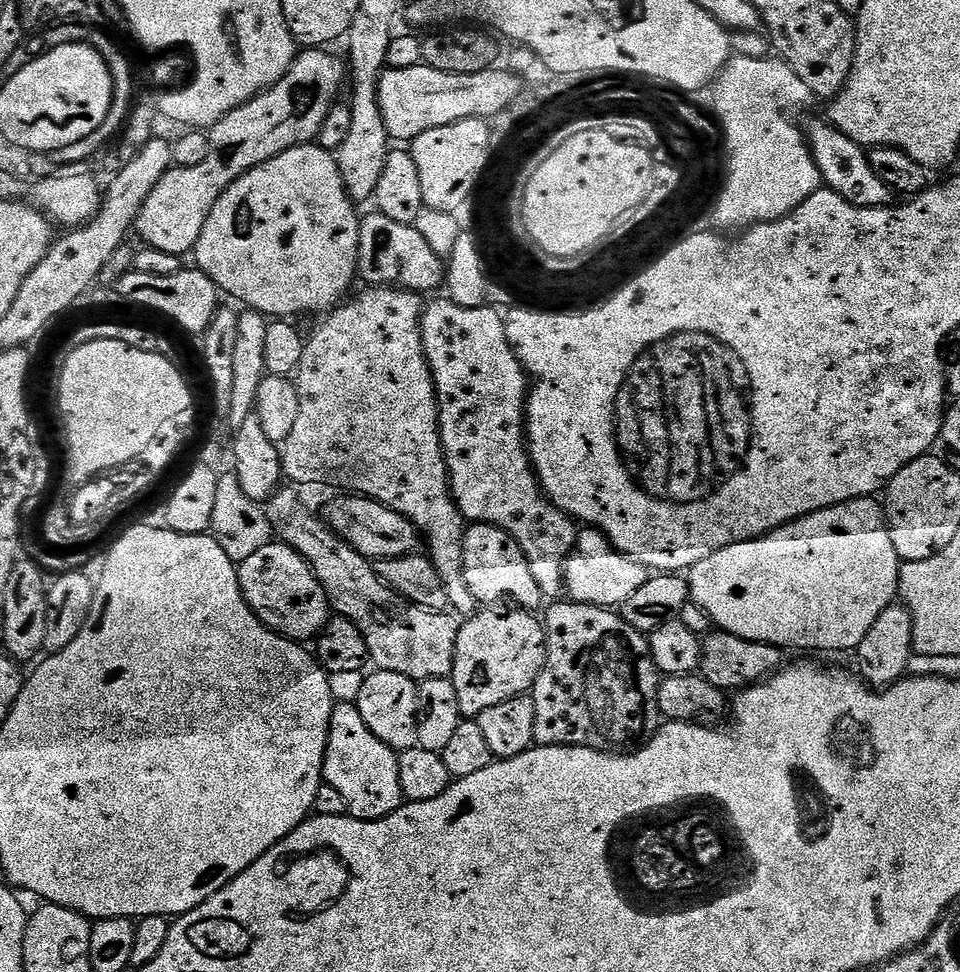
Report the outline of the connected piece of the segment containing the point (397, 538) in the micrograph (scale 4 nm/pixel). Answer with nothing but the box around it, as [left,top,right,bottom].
[327,494,422,562]

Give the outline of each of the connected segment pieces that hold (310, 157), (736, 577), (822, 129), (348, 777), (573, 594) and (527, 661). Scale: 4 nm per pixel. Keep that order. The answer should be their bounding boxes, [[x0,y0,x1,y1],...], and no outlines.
[[194,143,360,318],[686,496,901,654],[806,118,894,208],[324,703,405,820],[564,526,649,610],[450,608,545,719]]

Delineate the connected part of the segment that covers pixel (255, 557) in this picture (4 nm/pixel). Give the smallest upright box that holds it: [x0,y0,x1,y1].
[238,542,330,642]

